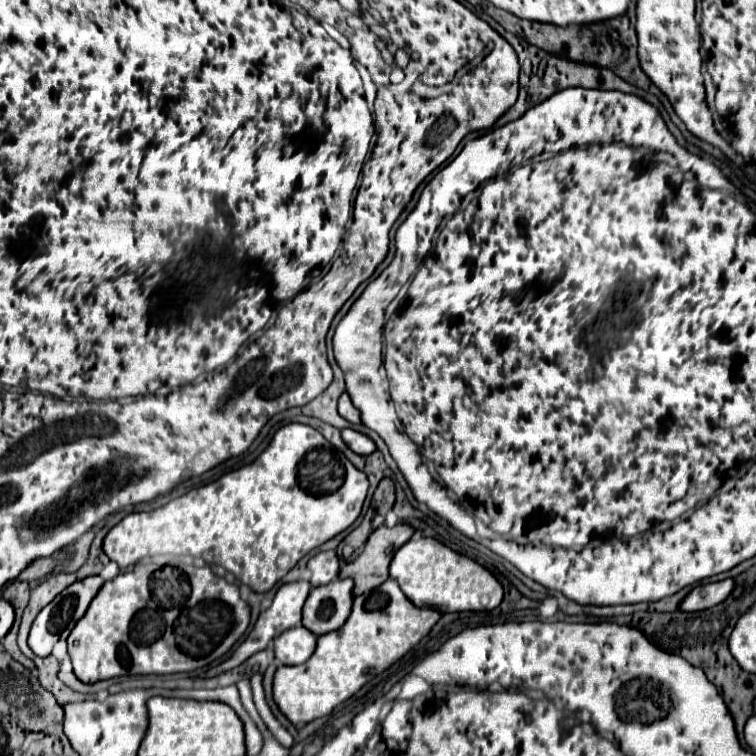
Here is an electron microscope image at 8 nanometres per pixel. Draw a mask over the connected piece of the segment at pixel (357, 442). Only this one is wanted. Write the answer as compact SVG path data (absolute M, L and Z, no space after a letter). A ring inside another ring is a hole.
M343 429L343 431L341 431L341 437L343 437L343 441L347 443L347 447L349 447L351 451L355 451L357 455L367 457L367 455L371 455L371 453L377 449L375 443L373 443L367 435L363 435L363 433L355 431L355 429Z

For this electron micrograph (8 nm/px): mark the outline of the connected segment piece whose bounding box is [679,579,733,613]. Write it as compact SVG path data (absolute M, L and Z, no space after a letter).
M733 579L697 585L697 587L693 587L691 593L679 603L679 611L691 613L691 611L709 609L709 607L717 605L719 601L725 601L731 591L733 591Z

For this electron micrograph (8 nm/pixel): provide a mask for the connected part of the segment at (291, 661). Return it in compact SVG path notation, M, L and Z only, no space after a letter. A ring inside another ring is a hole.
M297 625L289 629L287 633L281 633L273 641L273 651L279 663L283 665L301 665L313 655L317 637L305 629L303 625Z

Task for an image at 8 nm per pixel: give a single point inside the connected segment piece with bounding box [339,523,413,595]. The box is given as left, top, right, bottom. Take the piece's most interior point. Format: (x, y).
(371, 568)

